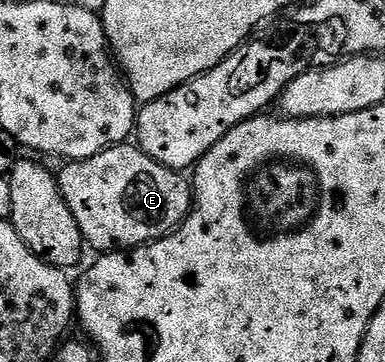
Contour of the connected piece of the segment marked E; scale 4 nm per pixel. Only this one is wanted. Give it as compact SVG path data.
M134 144L113 145L89 159L67 161L63 170L58 170L59 190L69 203L69 211L73 211L73 219L77 219L77 227L81 227L83 240L100 254L130 251L148 245L162 237L167 237L183 224L183 220L191 214L193 185L187 181L182 172L167 169L161 163L149 159Z

